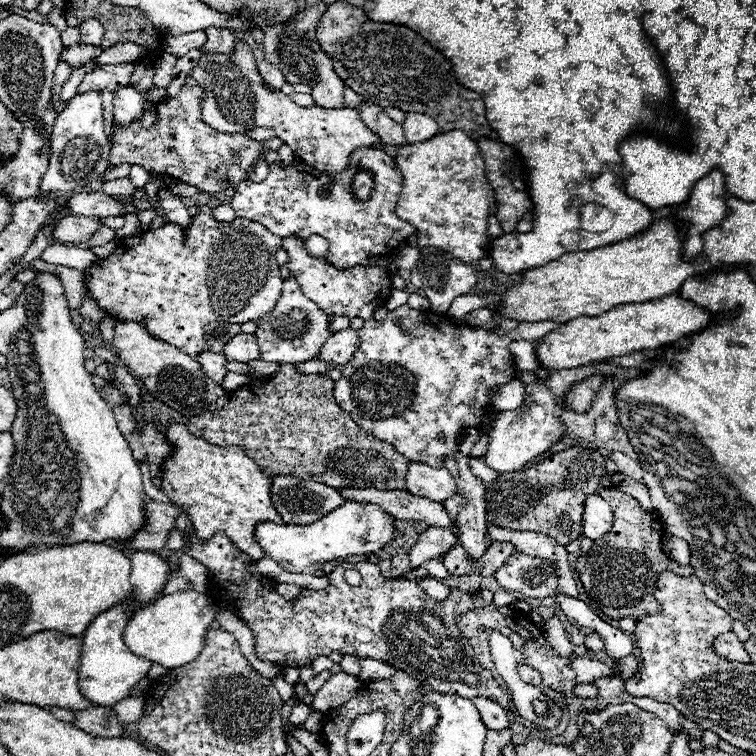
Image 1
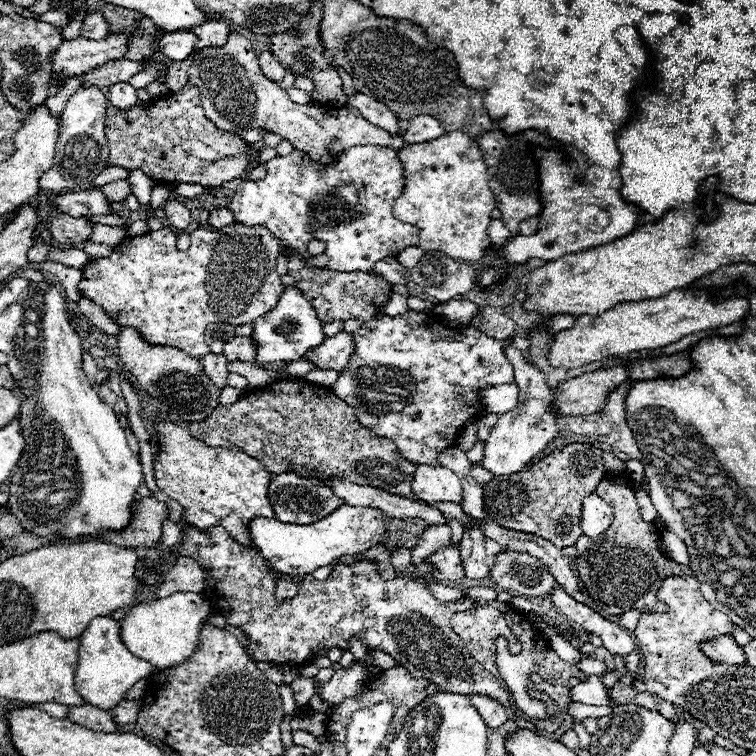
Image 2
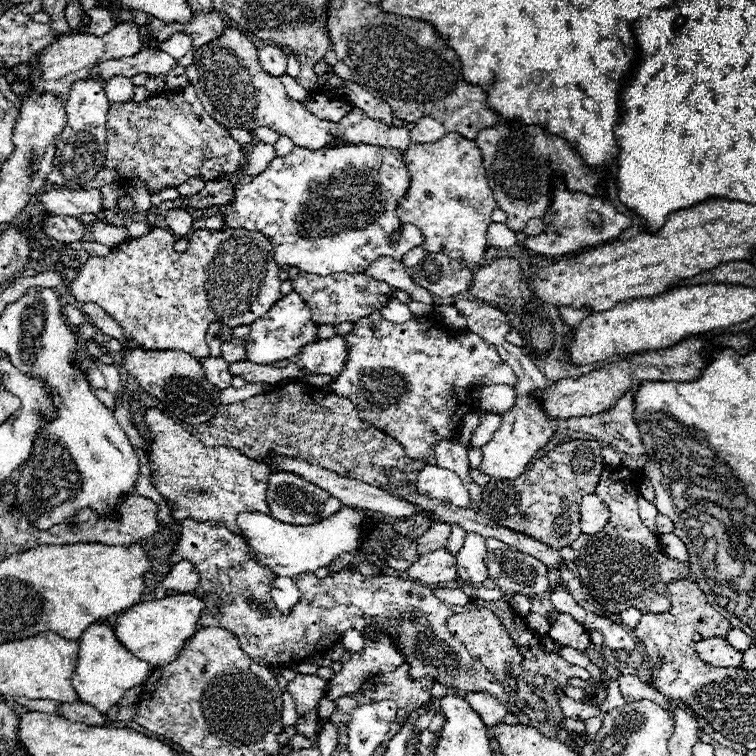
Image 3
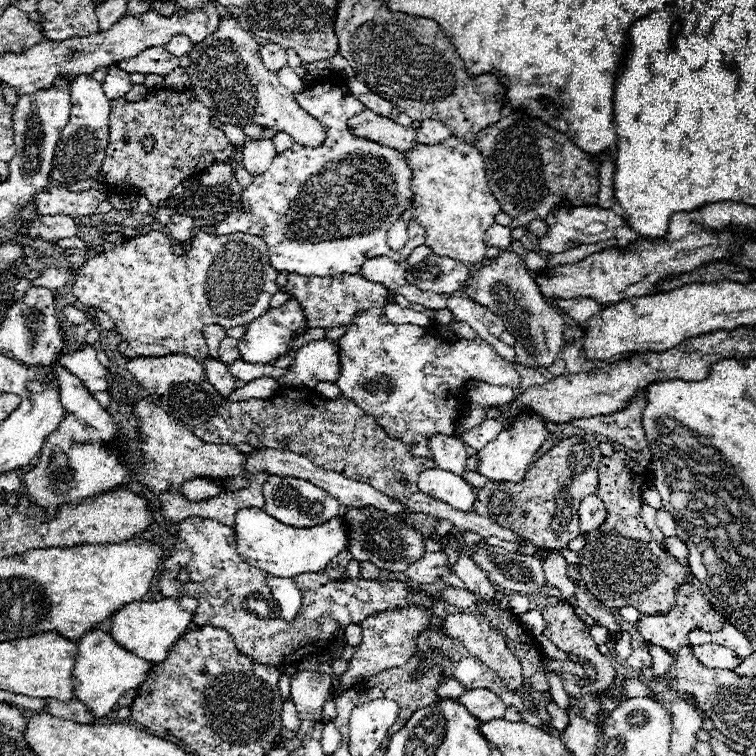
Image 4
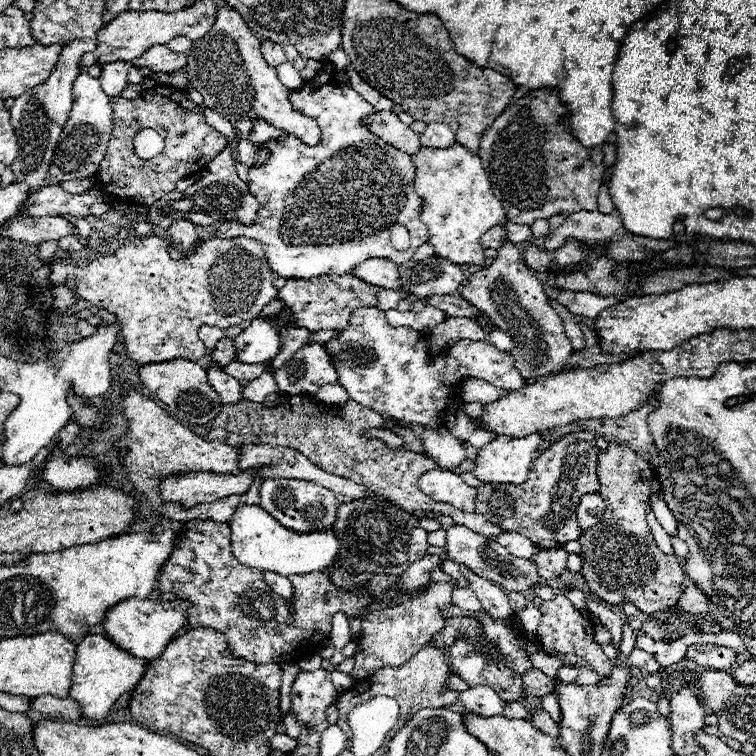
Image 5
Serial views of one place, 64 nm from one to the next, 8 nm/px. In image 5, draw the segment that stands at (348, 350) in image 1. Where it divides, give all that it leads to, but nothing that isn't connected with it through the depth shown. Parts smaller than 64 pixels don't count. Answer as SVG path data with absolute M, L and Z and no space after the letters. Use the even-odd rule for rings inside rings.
M324 344L302 346L284 368L274 372L280 394L316 394L322 384L336 384L338 372L326 354Z

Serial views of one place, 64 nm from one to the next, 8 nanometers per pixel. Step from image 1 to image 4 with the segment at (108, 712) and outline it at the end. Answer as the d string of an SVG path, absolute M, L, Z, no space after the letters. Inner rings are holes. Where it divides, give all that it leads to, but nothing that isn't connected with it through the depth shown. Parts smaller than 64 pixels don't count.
M46 698L48 702L48 714L58 716L58 718L66 718L72 722L86 722L86 724L94 724L96 716L78 700L70 700L70 702L60 702L54 698Z

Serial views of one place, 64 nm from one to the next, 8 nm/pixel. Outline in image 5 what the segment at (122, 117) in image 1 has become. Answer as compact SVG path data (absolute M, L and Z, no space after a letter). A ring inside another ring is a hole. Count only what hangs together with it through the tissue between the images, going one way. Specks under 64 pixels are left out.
M110 62L102 66L100 84L106 96L120 96L122 90L128 86L128 70L132 68L130 62Z

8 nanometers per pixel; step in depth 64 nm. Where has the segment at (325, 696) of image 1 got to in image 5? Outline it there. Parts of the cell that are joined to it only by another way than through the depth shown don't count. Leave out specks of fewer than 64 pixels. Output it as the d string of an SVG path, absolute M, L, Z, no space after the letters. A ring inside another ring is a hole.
M430 582L428 590L424 594L418 594L410 598L404 604L398 604L394 608L384 608L370 612L368 616L362 618L362 634L360 640L356 642L356 654L354 654L354 670L350 678L368 678L376 674L384 666L402 666L406 664L420 648L444 628L446 620L440 614L440 608L450 604L452 598L452 588L454 584L444 584L444 582Z

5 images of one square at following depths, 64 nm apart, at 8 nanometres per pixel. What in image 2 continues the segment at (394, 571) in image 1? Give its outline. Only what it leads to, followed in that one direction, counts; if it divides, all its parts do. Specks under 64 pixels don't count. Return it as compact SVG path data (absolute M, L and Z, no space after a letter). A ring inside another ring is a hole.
M398 548L392 552L392 566L396 572L406 572L410 564L412 564L412 556L408 548Z

